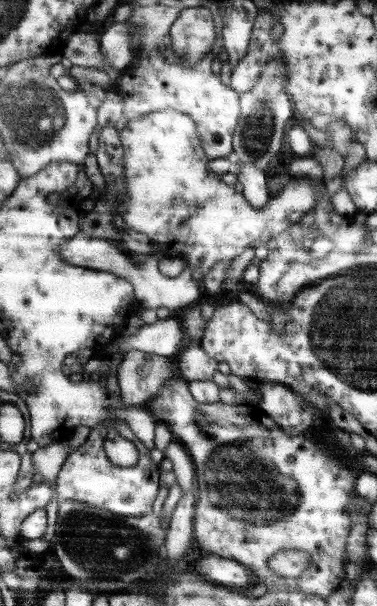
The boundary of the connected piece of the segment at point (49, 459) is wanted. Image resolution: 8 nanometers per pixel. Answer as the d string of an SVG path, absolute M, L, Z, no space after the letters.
M54 441L46 447L35 447L32 454L32 465L36 465L36 473L42 475L45 482L56 483L57 475L69 455L70 442Z

